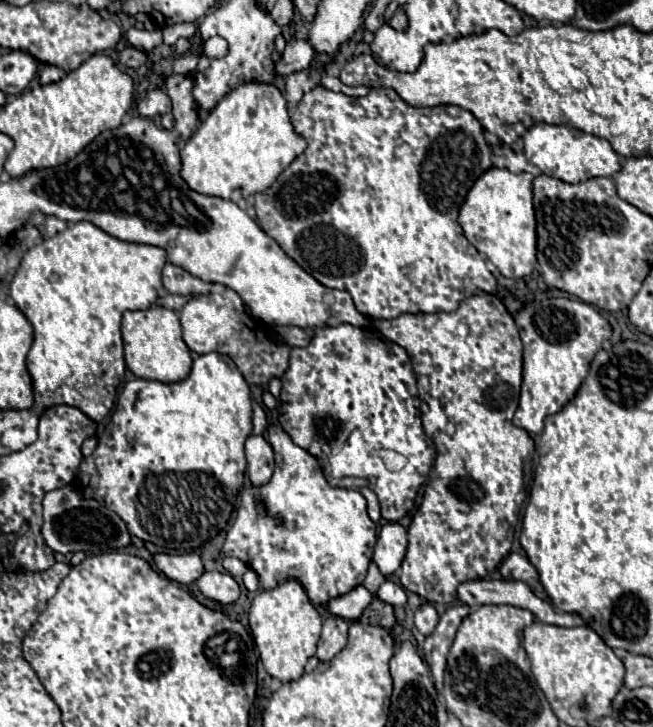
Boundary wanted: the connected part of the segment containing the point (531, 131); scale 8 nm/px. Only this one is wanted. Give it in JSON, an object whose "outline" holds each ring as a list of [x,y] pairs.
{"outline":[[[537,123],[527,129],[523,135],[525,141],[525,157],[529,163],[541,169],[541,173],[561,179],[565,183],[581,183],[593,177],[611,177],[621,169],[621,159],[609,145],[609,141],[599,139],[595,135],[583,133],[569,125],[549,125]]]}

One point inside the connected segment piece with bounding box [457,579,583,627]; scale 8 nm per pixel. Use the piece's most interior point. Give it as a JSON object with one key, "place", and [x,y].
{"place":[484,591]}

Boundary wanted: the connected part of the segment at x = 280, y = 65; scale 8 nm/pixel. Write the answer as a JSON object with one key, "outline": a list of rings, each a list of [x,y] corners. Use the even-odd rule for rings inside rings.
{"outline":[[[287,41],[287,47],[285,51],[281,53],[281,59],[275,61],[275,75],[289,75],[289,73],[295,73],[295,71],[303,71],[311,65],[315,57],[315,51],[313,47],[307,43],[307,41]]]}

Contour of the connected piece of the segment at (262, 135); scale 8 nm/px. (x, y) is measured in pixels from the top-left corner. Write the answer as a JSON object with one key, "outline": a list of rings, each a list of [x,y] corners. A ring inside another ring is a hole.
{"outline":[[[243,83],[217,103],[217,107],[209,113],[209,117],[201,123],[201,127],[191,135],[187,145],[181,149],[179,173],[193,191],[237,203],[253,193],[271,187],[277,175],[281,175],[281,171],[285,171],[285,167],[289,167],[289,163],[297,159],[297,155],[301,155],[305,147],[307,143],[291,127],[285,97],[281,95],[281,91],[269,83]]]}

